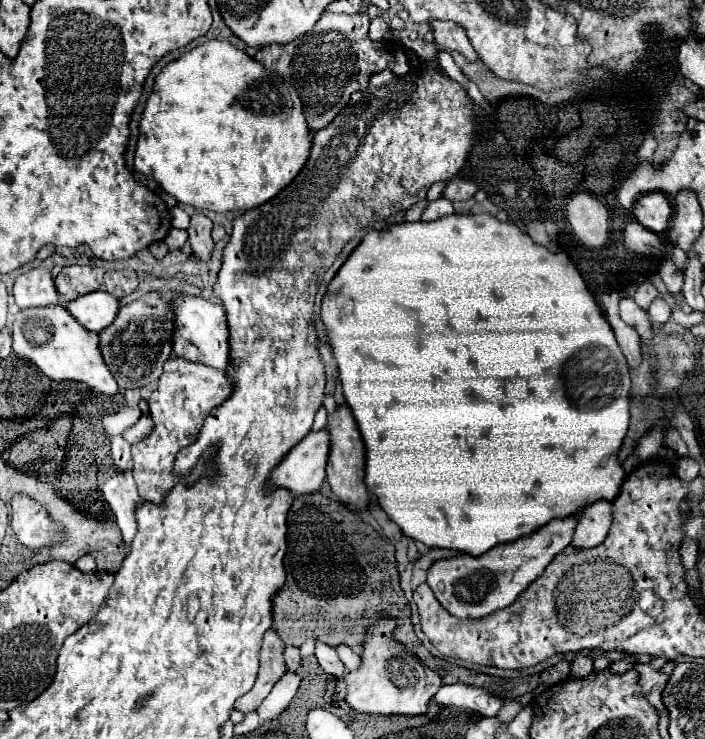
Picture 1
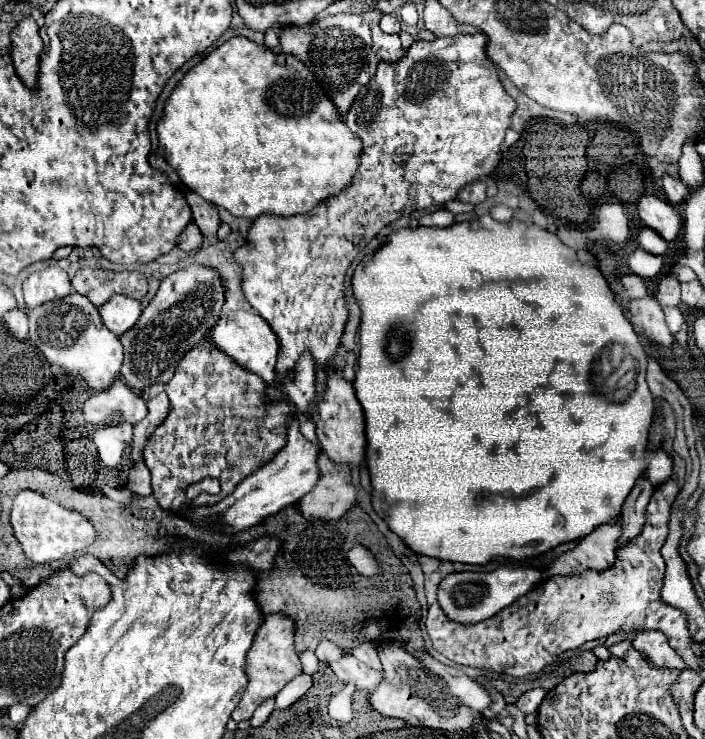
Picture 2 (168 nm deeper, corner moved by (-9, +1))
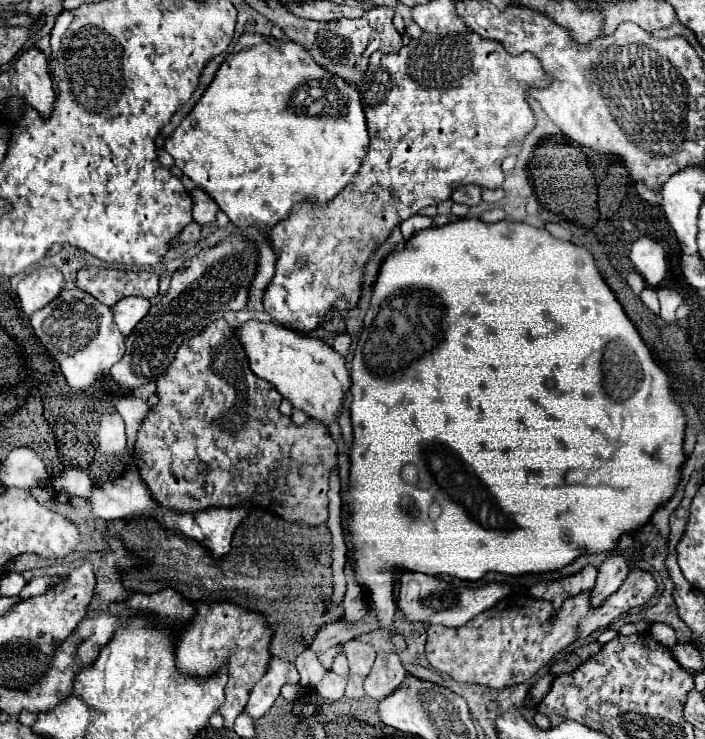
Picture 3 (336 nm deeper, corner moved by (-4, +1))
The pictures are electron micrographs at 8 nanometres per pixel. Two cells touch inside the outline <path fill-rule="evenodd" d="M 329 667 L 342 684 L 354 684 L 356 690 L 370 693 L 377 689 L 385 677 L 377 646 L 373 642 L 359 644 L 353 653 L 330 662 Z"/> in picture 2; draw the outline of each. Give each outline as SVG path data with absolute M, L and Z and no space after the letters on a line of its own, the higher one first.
M373 642L359 644L353 653L355 657L360 660L360 662L365 663L367 667L371 667L371 669L378 670L382 672L382 663L380 662L380 658L377 653L377 646L374 646Z
M354 653L345 655L338 661L330 662L329 667L337 679L342 684L354 684L356 690L373 692L384 680L385 674L371 667L367 667L365 663L360 662Z

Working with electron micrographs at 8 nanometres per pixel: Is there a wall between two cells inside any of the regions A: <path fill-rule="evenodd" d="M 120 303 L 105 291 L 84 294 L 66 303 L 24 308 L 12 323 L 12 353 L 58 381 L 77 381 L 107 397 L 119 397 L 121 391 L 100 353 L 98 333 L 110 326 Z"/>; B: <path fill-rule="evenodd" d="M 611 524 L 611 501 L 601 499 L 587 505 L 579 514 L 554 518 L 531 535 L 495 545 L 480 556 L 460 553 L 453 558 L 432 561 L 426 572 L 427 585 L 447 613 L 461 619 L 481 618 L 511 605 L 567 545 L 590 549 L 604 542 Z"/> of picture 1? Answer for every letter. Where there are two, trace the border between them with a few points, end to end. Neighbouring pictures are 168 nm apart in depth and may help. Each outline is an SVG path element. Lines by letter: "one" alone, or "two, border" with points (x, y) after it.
A: two, border (59, 303), (84, 327), (97, 333)
B: two, border (579, 514), (571, 538), (572, 544)

